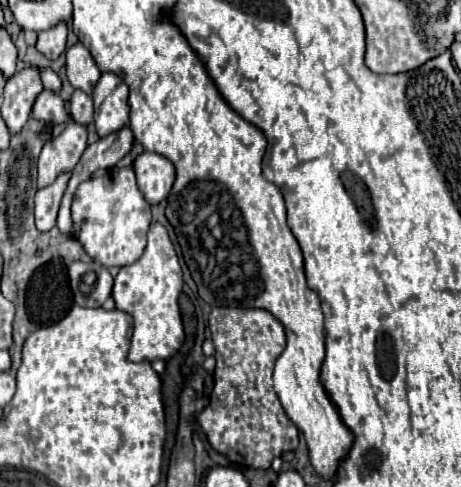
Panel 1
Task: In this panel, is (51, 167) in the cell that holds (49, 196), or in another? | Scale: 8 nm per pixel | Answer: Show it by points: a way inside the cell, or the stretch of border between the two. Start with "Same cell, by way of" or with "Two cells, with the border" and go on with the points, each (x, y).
Two cells, with the border (39, 188), (44, 188), (48, 185), (51, 185), (58, 178), (58, 175), (61, 175), (64, 171), (71, 171)

